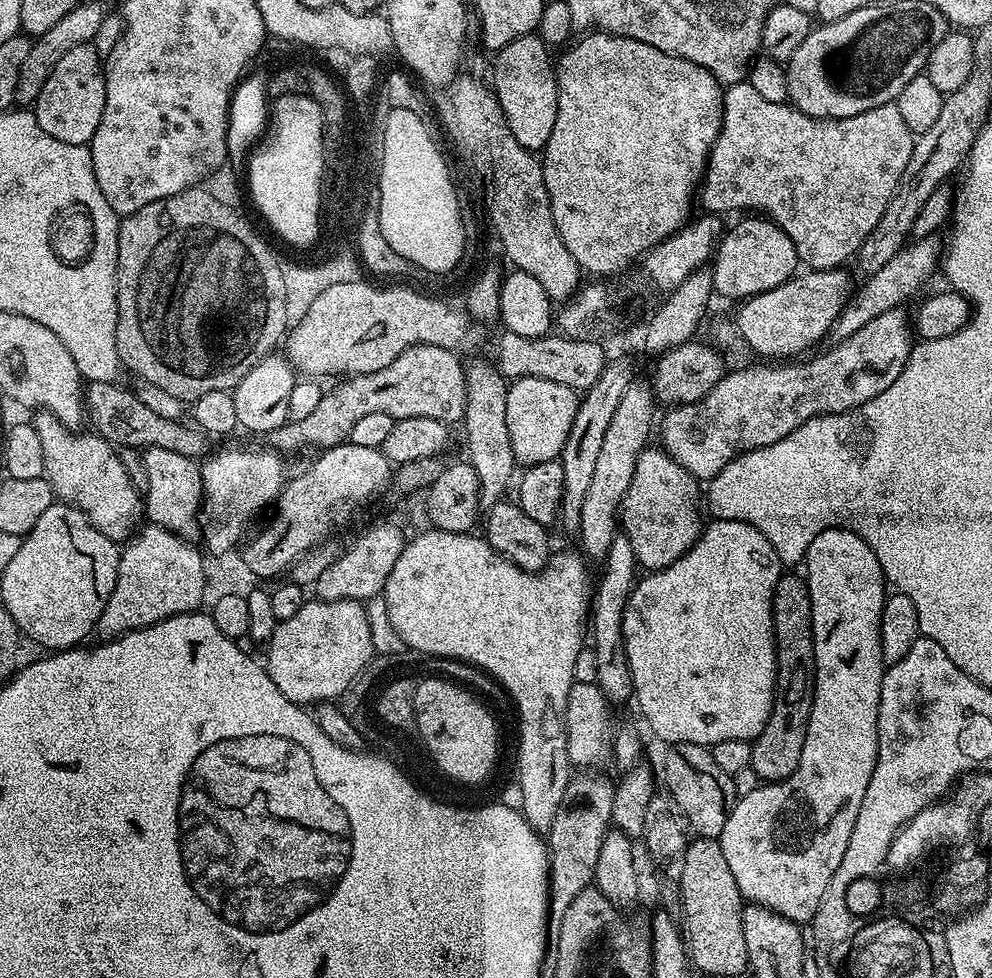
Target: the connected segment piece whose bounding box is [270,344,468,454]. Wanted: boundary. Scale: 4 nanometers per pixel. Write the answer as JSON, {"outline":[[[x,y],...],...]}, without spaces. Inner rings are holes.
{"outline":[[[415,344],[390,366],[370,374],[349,375],[337,388],[328,388],[318,407],[301,420],[283,424],[277,432],[271,433],[270,444],[281,454],[300,452],[303,448],[323,450],[333,448],[347,441],[350,430],[366,414],[390,414],[396,421],[406,418],[434,418],[452,426],[454,422],[463,421],[466,398],[465,365],[455,351],[442,346]]]}

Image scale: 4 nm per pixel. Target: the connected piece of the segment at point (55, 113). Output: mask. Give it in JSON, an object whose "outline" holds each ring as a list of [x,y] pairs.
{"outline":[[[95,43],[74,46],[54,66],[50,78],[42,86],[34,105],[36,121],[50,138],[67,144],[91,145],[94,130],[102,122],[102,110],[106,106],[106,82],[104,60]]]}

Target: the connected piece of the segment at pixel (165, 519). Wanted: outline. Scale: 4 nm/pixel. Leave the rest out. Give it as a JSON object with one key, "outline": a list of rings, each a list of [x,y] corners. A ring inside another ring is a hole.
{"outline":[[[145,448],[142,455],[146,466],[146,486],[142,492],[142,503],[146,509],[147,519],[153,524],[178,534],[183,540],[195,541],[202,528],[204,483],[200,473],[201,465],[196,460],[186,458],[186,454],[174,454],[174,450]]]}

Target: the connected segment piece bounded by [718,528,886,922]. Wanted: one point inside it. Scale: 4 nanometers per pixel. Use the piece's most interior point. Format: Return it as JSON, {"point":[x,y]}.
{"point":[783,841]}

